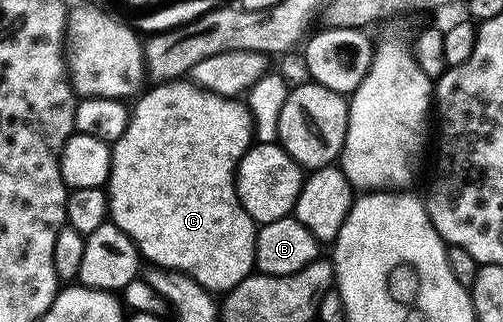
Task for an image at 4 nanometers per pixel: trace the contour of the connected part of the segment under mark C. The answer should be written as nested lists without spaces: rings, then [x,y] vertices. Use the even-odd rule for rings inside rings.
[[[161,81],[153,86],[157,87],[151,88],[149,92],[146,90],[132,104],[127,129],[123,133],[123,137],[119,137],[119,141],[112,144],[111,147],[113,168],[109,170],[109,182],[107,184],[111,221],[123,233],[127,233],[129,239],[132,239],[142,260],[149,262],[150,259],[153,262],[150,264],[156,265],[158,268],[184,273],[196,281],[206,292],[221,291],[220,293],[228,293],[232,287],[239,285],[239,281],[246,279],[255,267],[253,258],[255,257],[255,237],[257,236],[258,224],[254,223],[253,218],[246,214],[243,209],[243,205],[237,196],[236,184],[237,168],[240,167],[241,159],[255,139],[253,117],[242,102],[241,104],[237,103],[239,101],[236,98],[205,91],[201,87],[196,87],[192,81]]]

